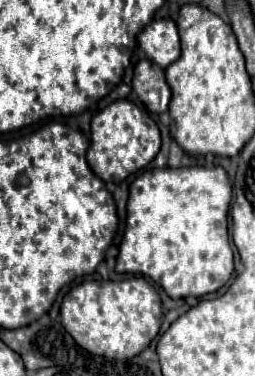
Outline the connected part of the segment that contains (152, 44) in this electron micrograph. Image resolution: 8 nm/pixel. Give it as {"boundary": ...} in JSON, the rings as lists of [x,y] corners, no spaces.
{"boundary":[[[171,19],[151,21],[145,31],[137,37],[139,47],[147,53],[147,59],[157,63],[161,69],[169,67],[181,55],[177,25]]]}

